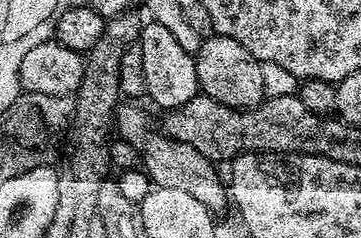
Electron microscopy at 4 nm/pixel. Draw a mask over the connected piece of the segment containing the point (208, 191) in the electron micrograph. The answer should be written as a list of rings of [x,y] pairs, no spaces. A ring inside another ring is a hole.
[[[123,104],[116,109],[113,119],[114,129],[119,129],[118,137],[124,142],[134,142],[139,147],[139,157],[141,159],[142,169],[147,171],[152,183],[155,186],[164,186],[165,188],[178,188],[181,192],[189,192],[196,200],[201,200],[207,209],[212,212],[223,210],[229,206],[229,190],[219,179],[216,163],[210,162],[197,148],[189,148],[181,140],[173,140],[167,134],[158,129],[147,130],[147,114],[139,107],[139,104]]]

